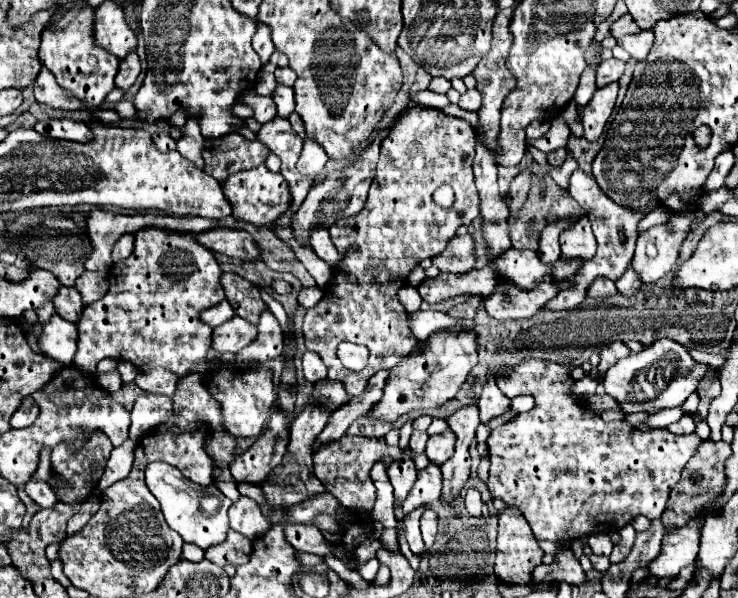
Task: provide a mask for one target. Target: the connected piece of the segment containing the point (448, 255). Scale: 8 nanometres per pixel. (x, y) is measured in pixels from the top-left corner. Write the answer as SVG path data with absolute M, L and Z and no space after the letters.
M470 234L456 236L448 242L446 250L432 258L434 266L440 268L440 272L452 272L452 274L464 274L470 272L476 264L476 242Z

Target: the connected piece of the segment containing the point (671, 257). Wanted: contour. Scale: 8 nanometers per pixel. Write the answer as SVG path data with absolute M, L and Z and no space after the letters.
M672 212L666 224L654 226L638 236L632 264L644 284L654 284L672 272L694 218L694 212Z

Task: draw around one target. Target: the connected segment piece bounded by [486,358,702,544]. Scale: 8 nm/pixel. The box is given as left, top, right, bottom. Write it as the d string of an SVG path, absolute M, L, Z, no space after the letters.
M524 358L516 366L502 366L496 376L496 384L502 394L508 398L532 394L536 406L530 412L518 414L510 422L492 430L486 440L492 462L488 478L490 494L504 500L508 506L520 508L536 540L550 540L556 544L574 542L582 536L588 538L598 532L618 532L638 514L650 520L662 516L668 494L678 484L684 464L692 458L702 442L696 434L676 436L666 428L642 432L630 426L626 420L604 422L598 414L586 408L580 396L574 394L576 380L572 378L572 370L572 364L544 362L538 358Z

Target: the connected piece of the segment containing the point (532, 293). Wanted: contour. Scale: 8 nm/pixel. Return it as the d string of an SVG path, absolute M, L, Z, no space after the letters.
M570 280L552 284L552 288L532 288L524 292L522 288L500 288L490 298L484 300L484 306L490 316L498 320L516 320L536 314L546 302L550 302L562 288L568 288Z

